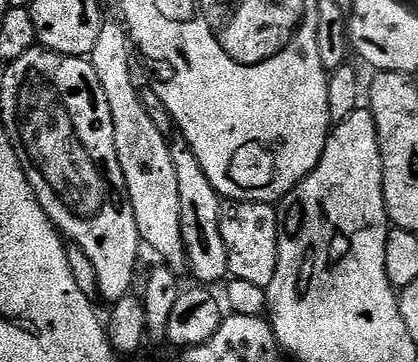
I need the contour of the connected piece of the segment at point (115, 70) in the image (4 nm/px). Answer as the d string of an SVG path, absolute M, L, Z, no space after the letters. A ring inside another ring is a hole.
M105 21L100 27L100 32L98 33L98 45L94 45L92 54L90 56L90 62L92 68L98 73L98 81L102 81L102 89L106 93L106 101L110 101L110 113L114 117L114 141L116 142L116 148L118 149L118 161L122 165L122 173L126 177L126 185L128 186L128 192L130 193L130 201L134 205L134 217L138 221L138 233L142 240L143 246L148 247L152 251L157 251L161 255L163 262L167 264L172 270L177 273L183 272L185 270L186 264L188 262L188 255L184 252L184 242L182 241L182 225L180 224L180 206L178 205L178 177L174 173L174 161L170 161L170 153L172 148L170 146L169 140L166 138L166 135L158 131L156 125L153 121L150 121L149 114L146 113L146 105L144 100L141 98L141 88L136 88L136 83L132 80L132 55L134 59L134 51L130 46L130 35L126 30L123 22L116 21Z

